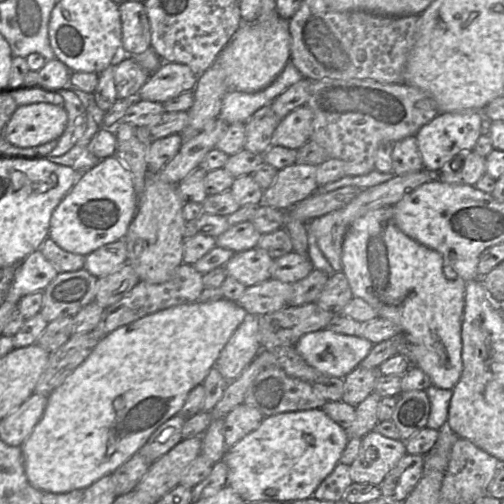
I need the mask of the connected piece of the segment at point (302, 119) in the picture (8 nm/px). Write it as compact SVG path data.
M301 106L280 120L272 137L272 145L298 150L311 140L314 113Z

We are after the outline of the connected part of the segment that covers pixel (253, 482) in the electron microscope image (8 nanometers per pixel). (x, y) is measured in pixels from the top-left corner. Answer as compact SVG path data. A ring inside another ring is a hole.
M321 408L284 412L265 417L260 426L228 448L221 459L228 467L227 485L247 501L302 500L314 495L320 483L333 471L347 446L345 428L333 421Z

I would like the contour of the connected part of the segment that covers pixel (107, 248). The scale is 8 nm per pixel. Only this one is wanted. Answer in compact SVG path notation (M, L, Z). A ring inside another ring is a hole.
M124 239L105 244L86 256L84 268L97 278L109 275L127 263Z

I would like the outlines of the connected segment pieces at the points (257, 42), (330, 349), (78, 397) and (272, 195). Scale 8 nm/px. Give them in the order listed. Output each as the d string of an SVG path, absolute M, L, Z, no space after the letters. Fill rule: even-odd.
M288 20L242 23L218 55L229 90L255 93L269 86L291 59Z
M328 329L307 333L295 344L296 351L307 364L323 374L340 378L358 367L372 348L373 343L363 337L339 334Z
M225 298L206 303L196 301L149 314L134 322L121 326L104 336L90 355L66 377L60 386L49 394L47 405L41 419L20 446L25 472L30 484L42 491L66 493L73 490L84 490L103 476L112 474L135 453L138 453L138 450L148 441L149 437L158 427L179 413L189 392L198 384L203 383L210 370L215 366L222 349L235 330L244 321L247 314L246 310L237 301L230 301Z
M293 164L278 171L272 185L264 190L262 204L287 211L318 189L318 166Z

